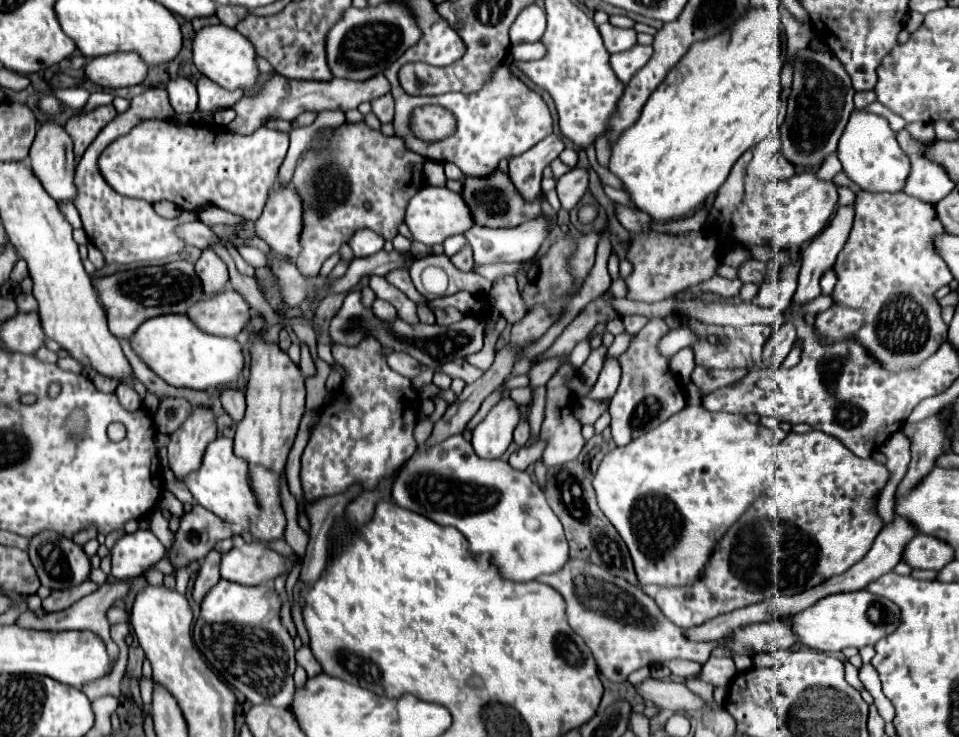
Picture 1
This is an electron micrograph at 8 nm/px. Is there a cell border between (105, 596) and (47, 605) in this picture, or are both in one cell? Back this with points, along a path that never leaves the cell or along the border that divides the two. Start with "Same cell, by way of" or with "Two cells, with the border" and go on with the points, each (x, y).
Two cells, with the border (47, 614), (59, 613), (64, 609), (68, 609), (68, 607), (71, 607), (82, 597), (97, 591), (99, 586)

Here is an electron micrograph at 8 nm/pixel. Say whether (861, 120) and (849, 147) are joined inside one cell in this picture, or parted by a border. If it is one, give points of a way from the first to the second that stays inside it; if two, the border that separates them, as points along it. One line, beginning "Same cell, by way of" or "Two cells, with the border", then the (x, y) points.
Same cell, by way of (860, 134)

